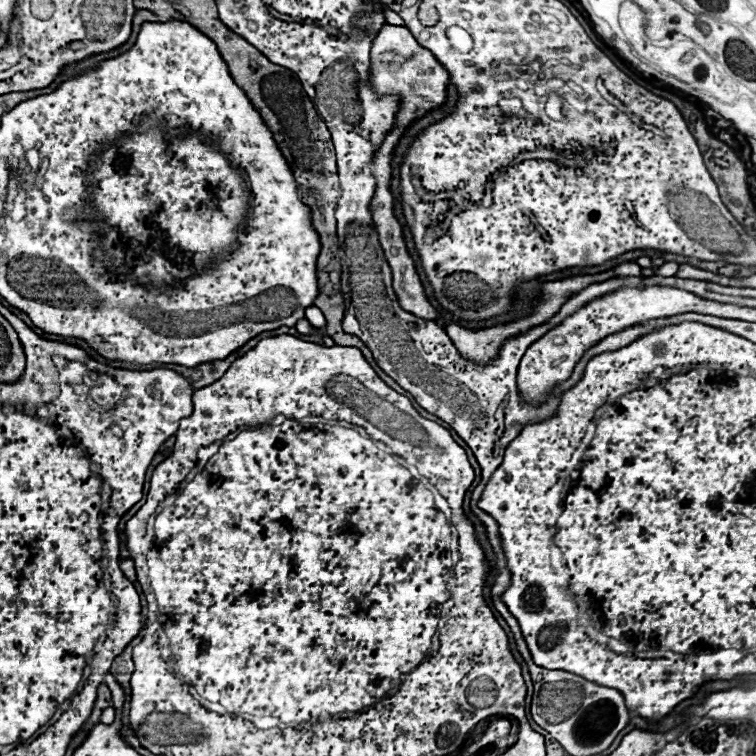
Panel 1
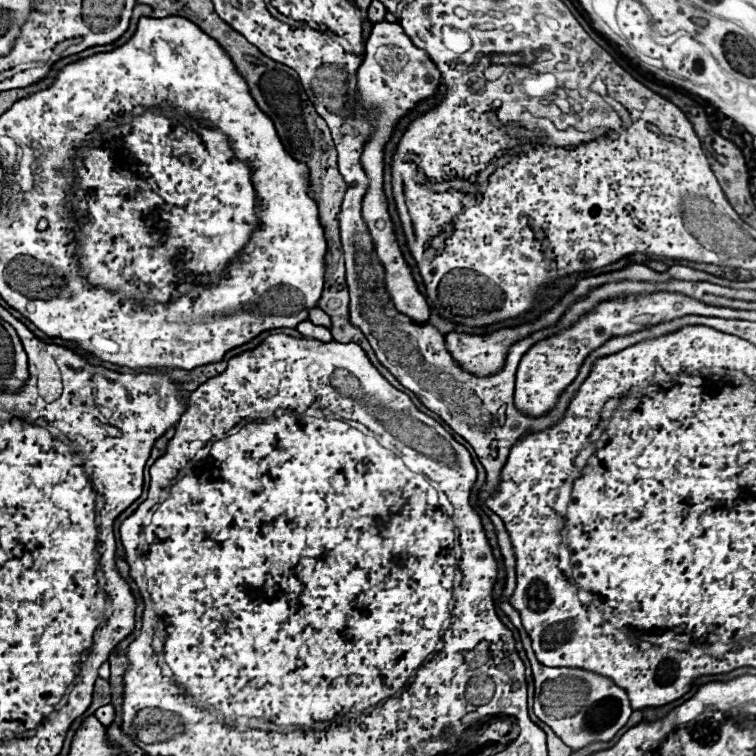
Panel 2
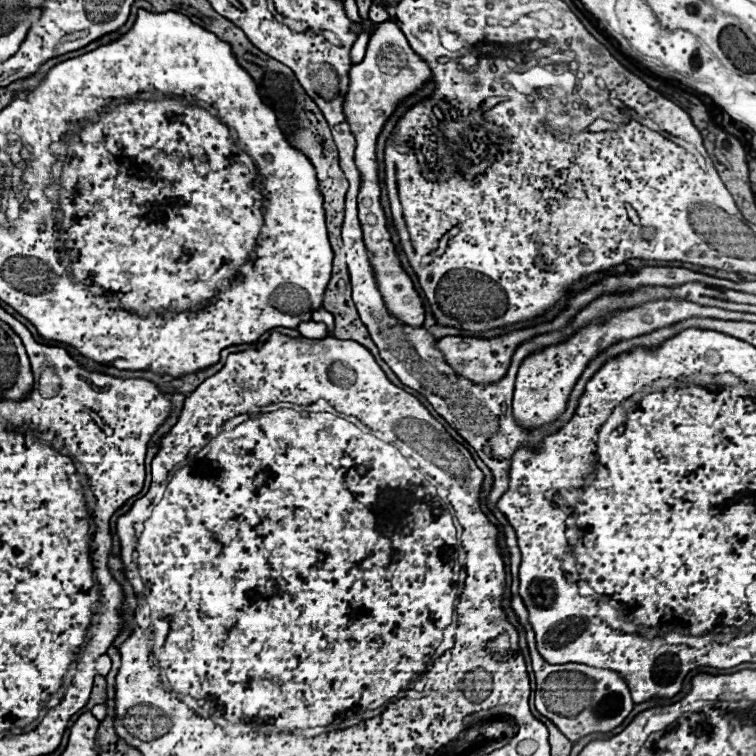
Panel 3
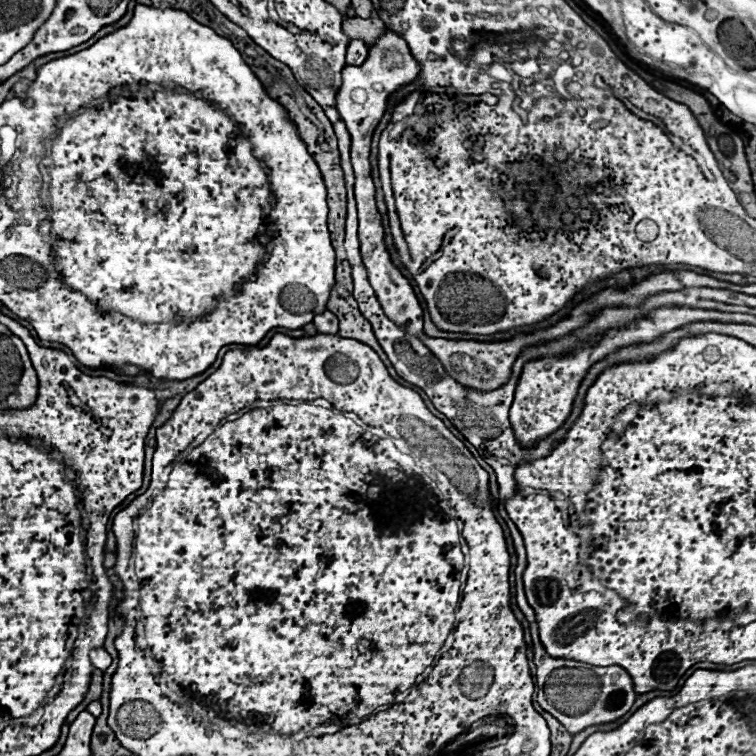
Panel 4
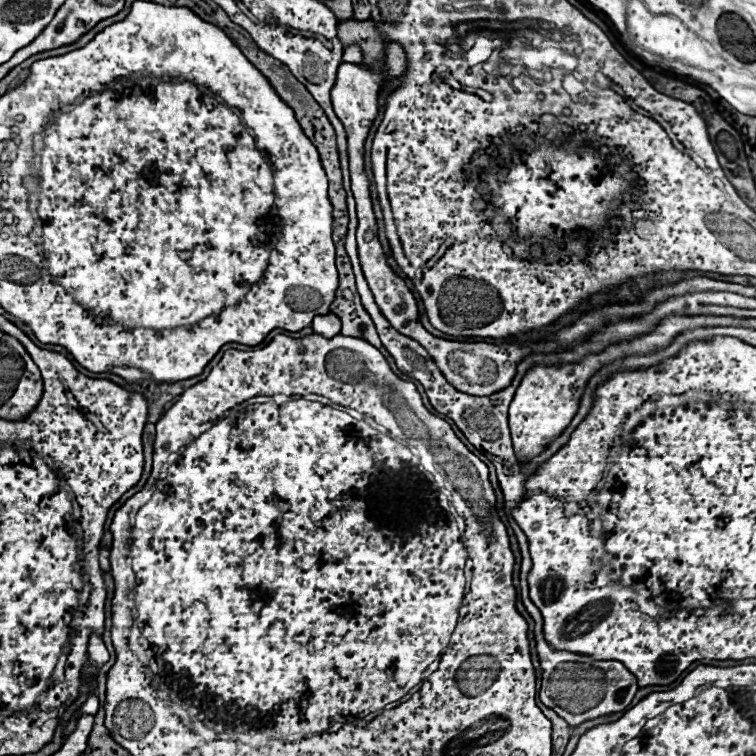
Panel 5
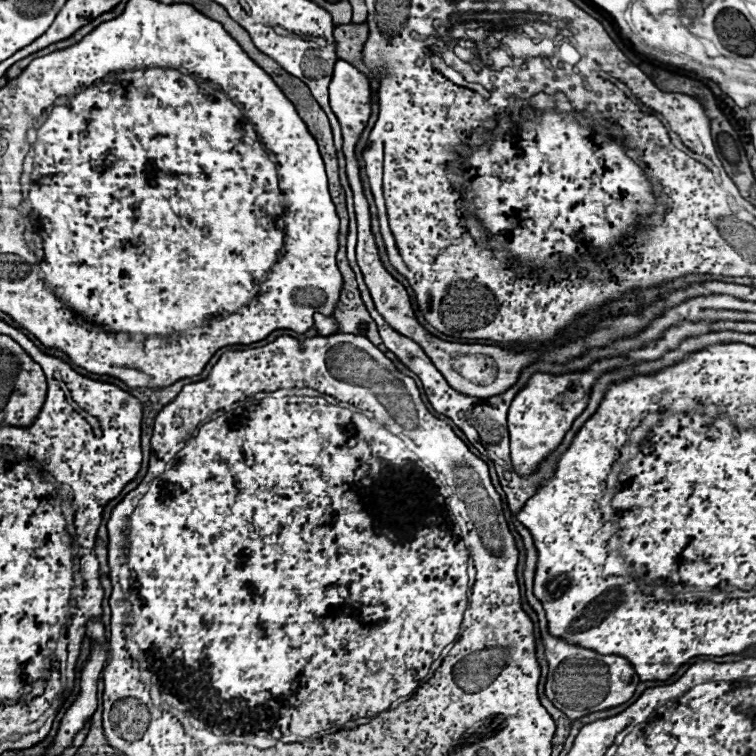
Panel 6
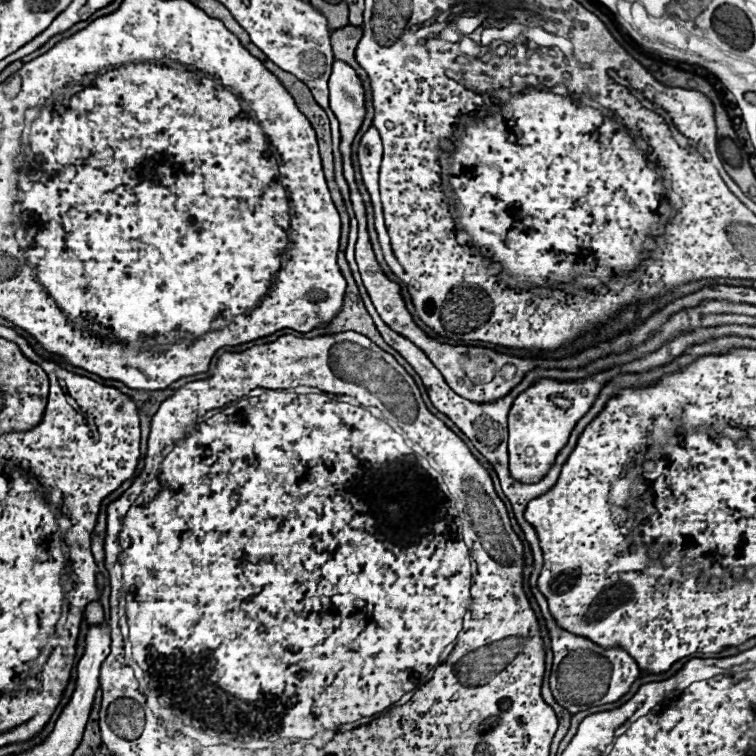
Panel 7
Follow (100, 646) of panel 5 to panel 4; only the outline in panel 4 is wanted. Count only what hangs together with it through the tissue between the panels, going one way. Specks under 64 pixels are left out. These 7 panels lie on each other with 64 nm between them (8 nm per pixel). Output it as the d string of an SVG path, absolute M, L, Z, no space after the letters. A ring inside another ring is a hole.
M94 648L94 650L90 650L90 660L92 660L92 664L102 670L102 672L105 672L106 668L108 668L112 662L110 654L108 654L104 648Z

